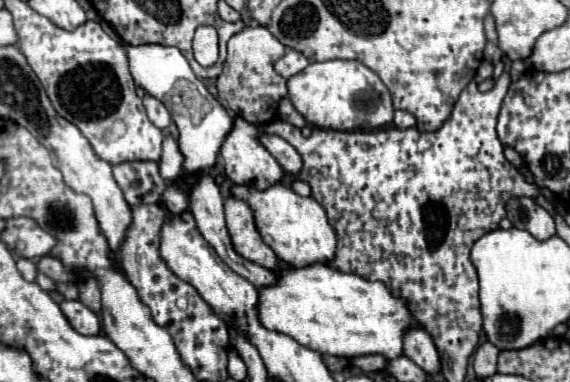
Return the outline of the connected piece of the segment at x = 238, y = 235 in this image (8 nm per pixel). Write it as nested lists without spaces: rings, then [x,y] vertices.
[[[237,197],[225,199],[225,221],[227,221],[233,247],[241,257],[265,269],[271,269],[271,271],[277,269],[279,259],[273,253],[273,249],[261,239],[255,225],[253,211],[243,199],[237,199]]]

